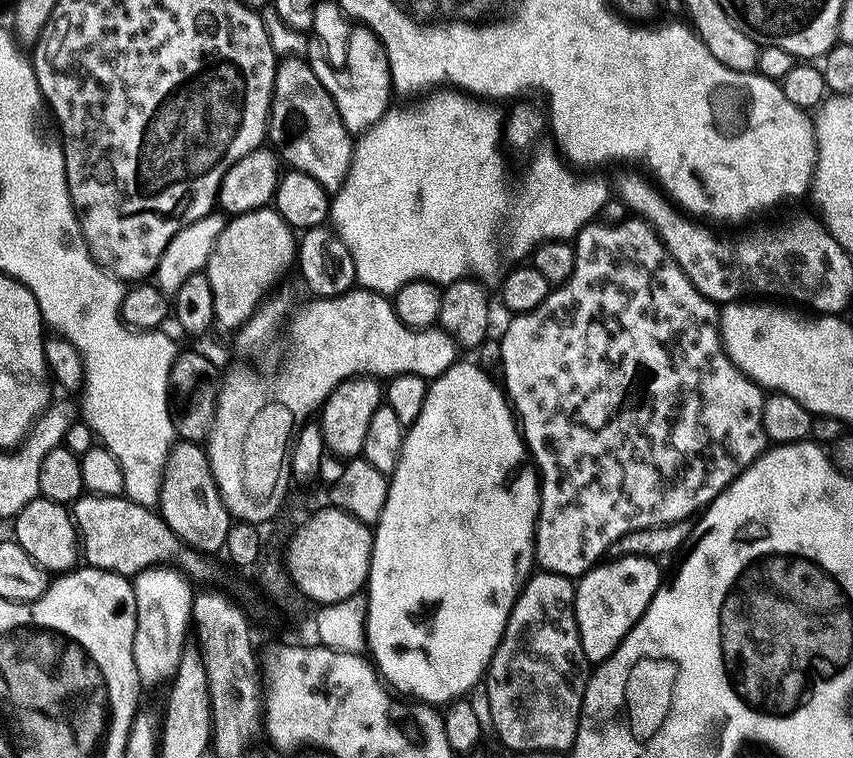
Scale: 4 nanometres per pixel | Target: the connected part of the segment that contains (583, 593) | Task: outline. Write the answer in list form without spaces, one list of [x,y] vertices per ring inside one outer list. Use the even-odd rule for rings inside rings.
[[[644,558],[610,560],[577,581],[575,616],[589,665],[605,664],[644,616],[664,585],[660,566]]]

